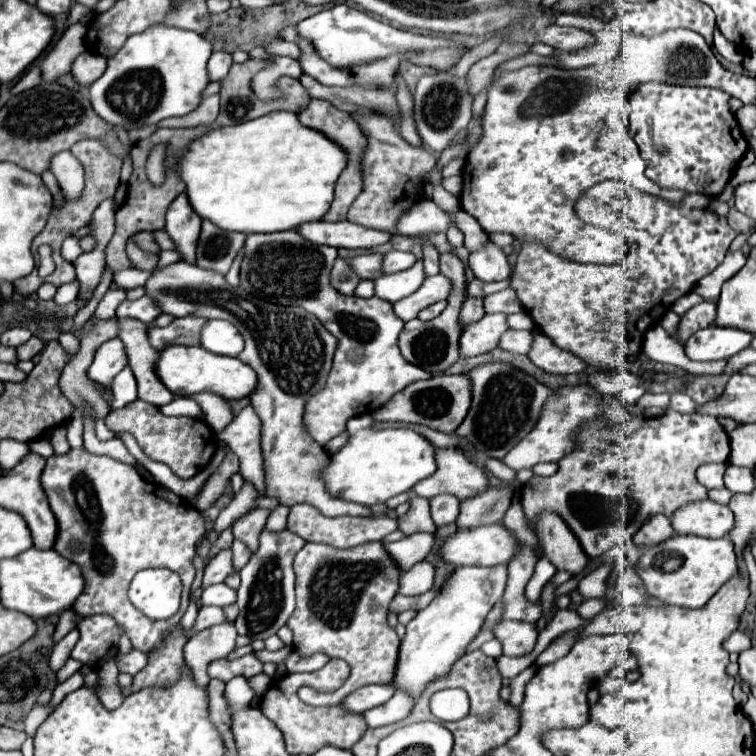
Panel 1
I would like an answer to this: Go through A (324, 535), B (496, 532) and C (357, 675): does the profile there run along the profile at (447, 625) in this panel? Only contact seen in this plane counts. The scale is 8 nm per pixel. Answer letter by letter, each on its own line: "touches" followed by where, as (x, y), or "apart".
A: apart
B: touches (482, 566)
C: touches (397, 661)

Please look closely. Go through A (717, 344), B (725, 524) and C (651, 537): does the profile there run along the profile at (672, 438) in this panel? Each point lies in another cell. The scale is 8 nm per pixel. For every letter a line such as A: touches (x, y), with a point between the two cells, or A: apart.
A: apart
B: touches (687, 504)
C: touches (653, 516)

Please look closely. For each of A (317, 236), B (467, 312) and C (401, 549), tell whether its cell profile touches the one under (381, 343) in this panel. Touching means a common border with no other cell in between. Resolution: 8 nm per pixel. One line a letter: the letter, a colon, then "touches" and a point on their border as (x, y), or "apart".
A: touches (315, 242)
B: apart
C: apart

